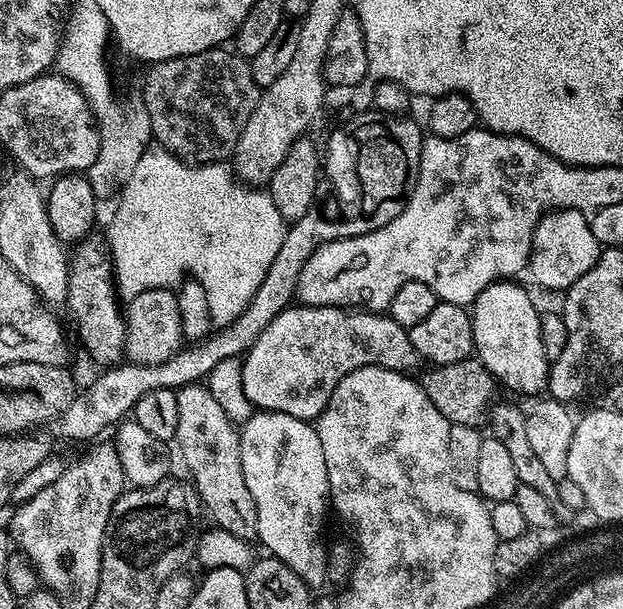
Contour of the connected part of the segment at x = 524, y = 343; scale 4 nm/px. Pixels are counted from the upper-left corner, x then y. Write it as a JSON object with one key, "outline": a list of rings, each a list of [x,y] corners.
{"outline":[[[500,280],[495,282],[489,288],[482,290],[479,295],[475,297],[473,303],[473,309],[470,311],[471,327],[473,328],[473,340],[475,341],[475,354],[480,362],[483,363],[483,367],[487,369],[495,378],[496,383],[508,386],[511,390],[516,390],[519,394],[535,394],[531,396],[539,396],[547,389],[547,375],[549,373],[549,359],[545,348],[543,347],[543,323],[541,321],[541,310],[535,307],[535,302],[518,286],[518,281],[515,280]]]}

